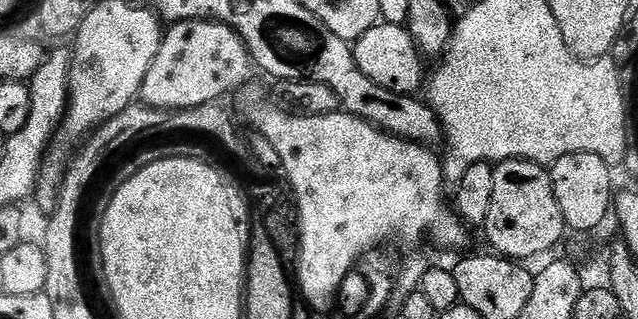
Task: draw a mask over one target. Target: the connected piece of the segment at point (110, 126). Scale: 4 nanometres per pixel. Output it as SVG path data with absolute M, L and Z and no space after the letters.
M141 103L132 104L120 115L114 116L112 120L106 121L101 128L95 130L79 148L78 152L80 153L75 158L73 156L67 164L57 209L54 213L49 214L44 239L42 239L48 266L47 282L43 292L48 295L48 299L51 301L82 301L88 297L87 292L82 289L82 279L76 257L78 217L88 187L112 154L146 131L159 130L166 119L167 114L161 110L150 109Z

